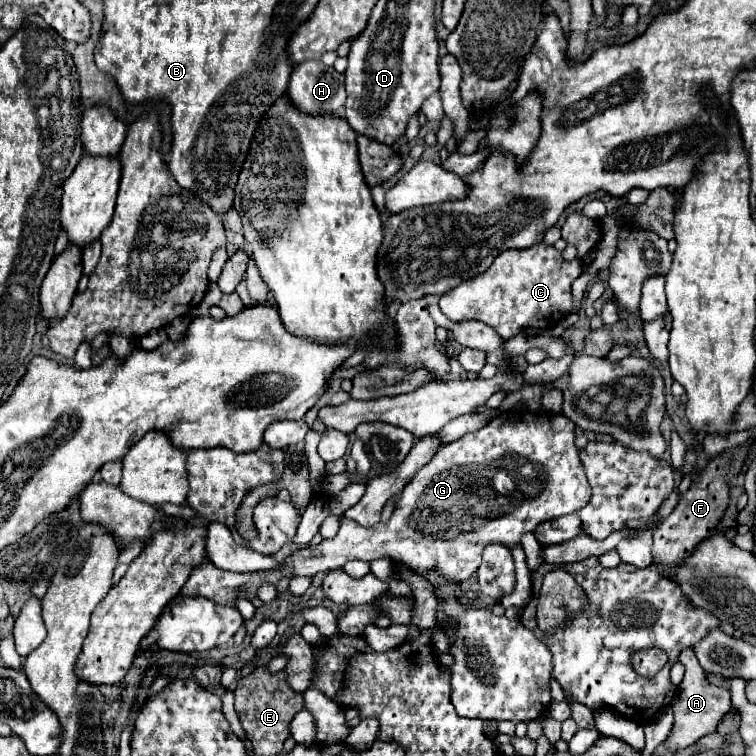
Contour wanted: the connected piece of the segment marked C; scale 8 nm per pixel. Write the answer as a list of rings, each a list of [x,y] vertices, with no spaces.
[[[536,243],[530,249],[508,249],[496,257],[488,271],[444,293],[438,305],[452,321],[476,319],[498,327],[500,339],[508,341],[524,329],[554,327],[564,315],[578,311],[572,303],[572,281],[582,273],[582,265],[582,259],[564,261],[562,253],[546,243]]]

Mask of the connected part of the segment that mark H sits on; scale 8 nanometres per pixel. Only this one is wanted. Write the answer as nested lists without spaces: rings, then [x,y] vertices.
[[[304,61],[292,67],[288,95],[306,113],[338,113],[346,101],[344,75],[322,61]]]

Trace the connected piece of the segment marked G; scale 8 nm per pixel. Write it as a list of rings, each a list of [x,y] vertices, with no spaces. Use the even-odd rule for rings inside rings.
[[[504,411],[492,417],[486,427],[440,447],[432,461],[404,487],[388,521],[360,527],[344,517],[334,539],[316,547],[300,547],[286,557],[286,567],[276,575],[236,575],[204,563],[192,571],[182,593],[236,605],[240,597],[256,595],[262,581],[276,585],[282,577],[314,577],[340,569],[352,559],[374,561],[378,557],[404,561],[414,571],[436,569],[440,575],[464,583],[480,565],[484,543],[498,541],[510,549],[520,543],[522,533],[534,531],[544,519],[568,515],[568,511],[578,511],[588,503],[590,487],[580,467],[574,437],[574,423],[560,413]]]

